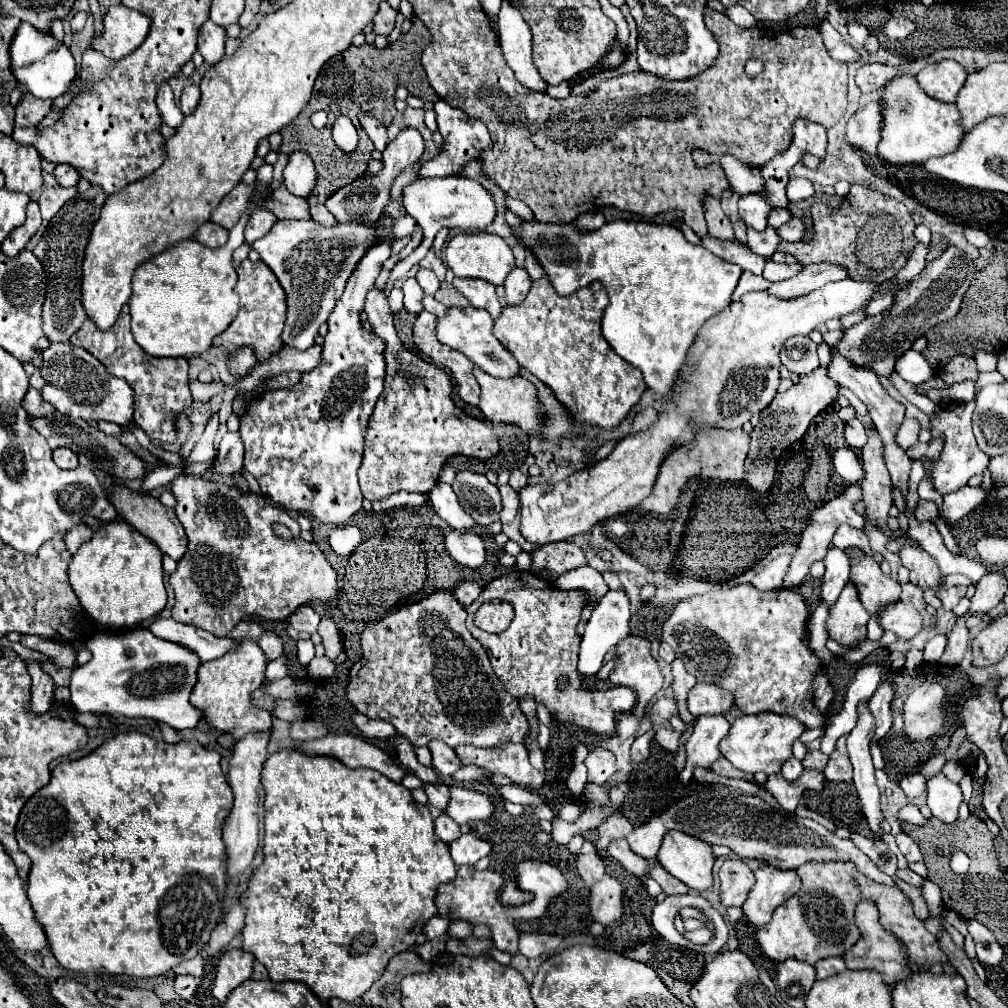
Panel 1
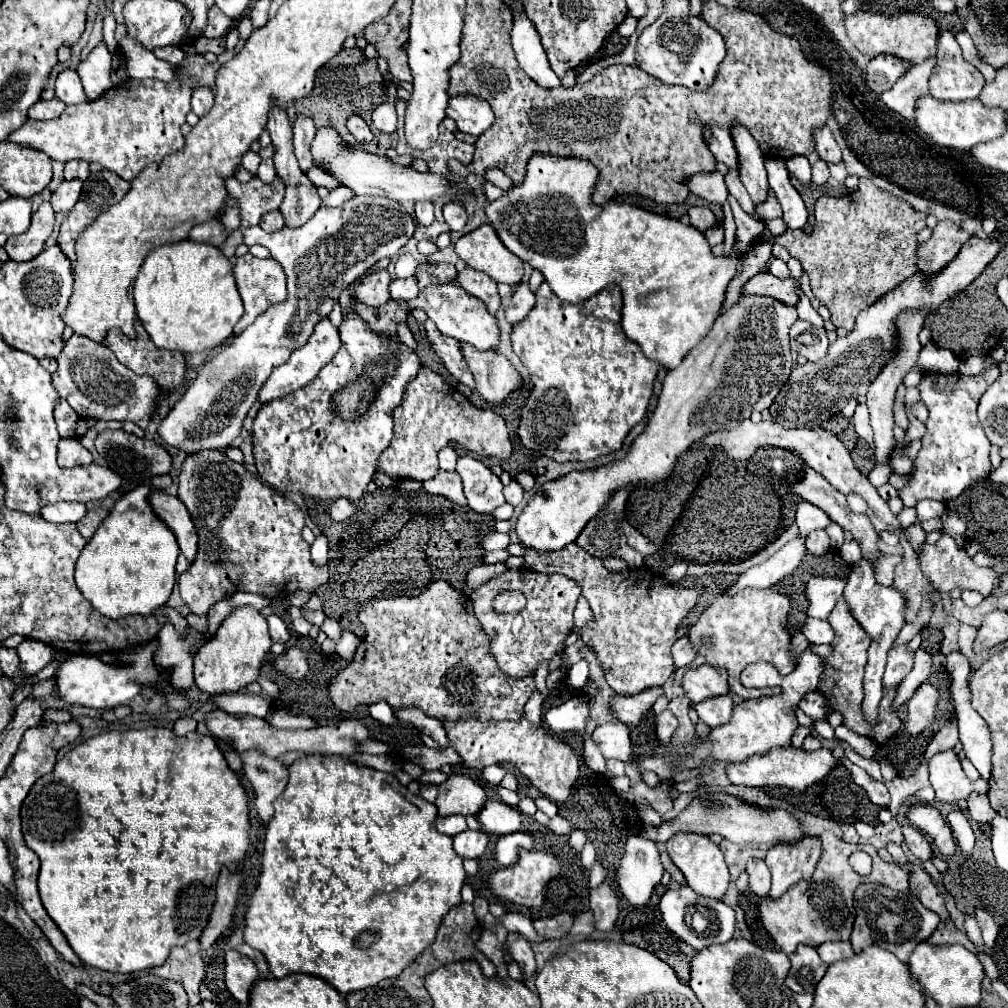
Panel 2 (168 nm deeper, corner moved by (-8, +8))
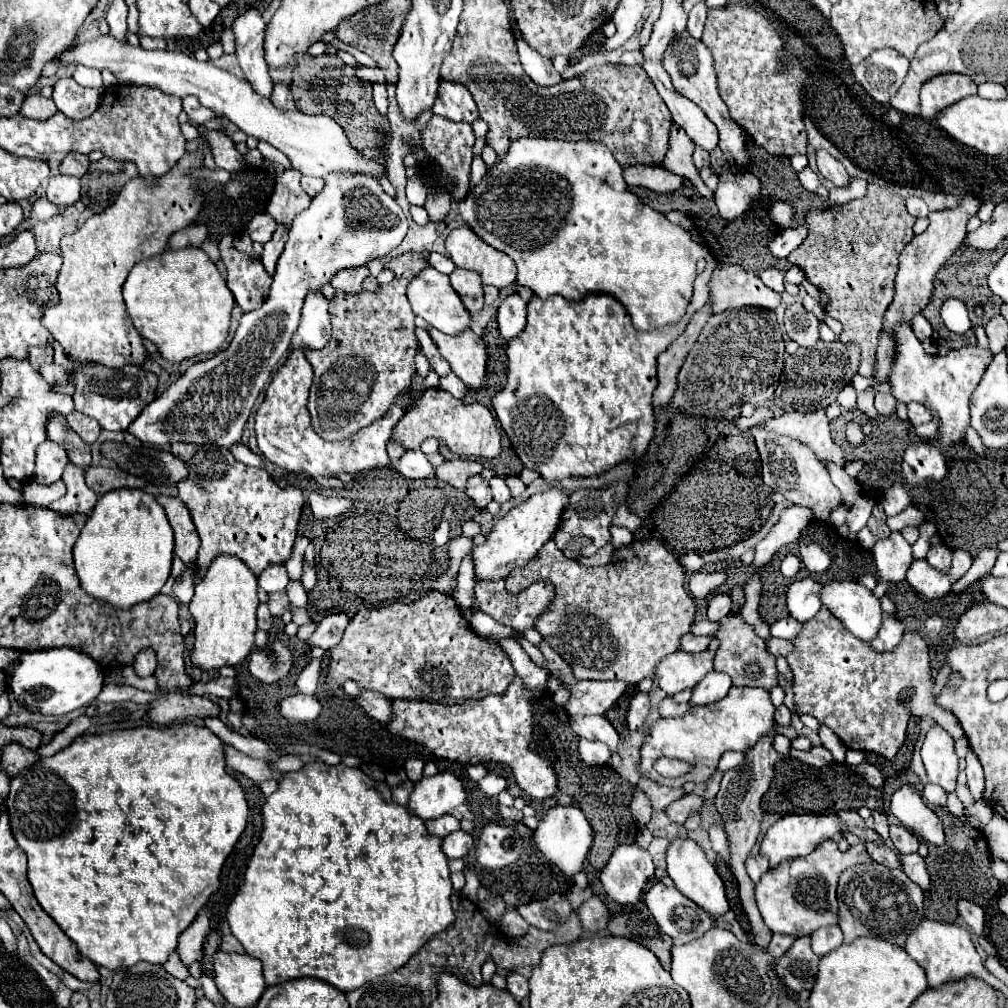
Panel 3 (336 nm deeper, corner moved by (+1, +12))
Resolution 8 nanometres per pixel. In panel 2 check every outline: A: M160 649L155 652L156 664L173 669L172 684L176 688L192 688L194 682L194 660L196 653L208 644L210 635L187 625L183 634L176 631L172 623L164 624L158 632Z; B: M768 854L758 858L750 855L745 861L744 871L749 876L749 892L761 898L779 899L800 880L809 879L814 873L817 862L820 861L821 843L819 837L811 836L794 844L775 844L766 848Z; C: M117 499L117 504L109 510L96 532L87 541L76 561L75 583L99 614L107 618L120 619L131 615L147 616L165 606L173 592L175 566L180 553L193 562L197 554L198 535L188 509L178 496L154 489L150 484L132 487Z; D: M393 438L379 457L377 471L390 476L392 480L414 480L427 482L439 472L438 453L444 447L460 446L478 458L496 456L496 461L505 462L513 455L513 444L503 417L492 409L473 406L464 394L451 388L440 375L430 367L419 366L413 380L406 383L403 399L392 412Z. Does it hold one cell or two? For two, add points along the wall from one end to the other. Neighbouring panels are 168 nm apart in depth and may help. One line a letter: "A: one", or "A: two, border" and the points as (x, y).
A: one
B: two, border (763, 856), (765, 865), (770, 872), (770, 886), (766, 894), (767, 896)
C: two, border (153, 488), (147, 496), (148, 504), (153, 513), (173, 533), (181, 552)
D: one

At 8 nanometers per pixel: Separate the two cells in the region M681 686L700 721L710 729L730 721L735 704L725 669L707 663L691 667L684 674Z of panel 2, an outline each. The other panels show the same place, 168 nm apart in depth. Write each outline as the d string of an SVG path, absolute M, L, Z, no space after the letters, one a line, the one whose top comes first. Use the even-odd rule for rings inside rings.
M707 663L689 668L683 676L681 686L692 706L708 698L730 693L725 669Z
M729 693L708 698L708 700L698 702L694 707L701 722L707 724L710 729L717 728L730 721L735 705L732 700L732 695Z

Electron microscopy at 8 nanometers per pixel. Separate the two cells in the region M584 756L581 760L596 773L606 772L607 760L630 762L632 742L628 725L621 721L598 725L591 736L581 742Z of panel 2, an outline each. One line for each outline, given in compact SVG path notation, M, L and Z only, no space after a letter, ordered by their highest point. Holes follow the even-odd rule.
M621 721L598 725L590 737L605 760L630 762L632 742L628 725Z
M589 736L586 740L582 740L581 743L584 744L584 756L581 754L581 760L585 761L585 764L587 764L593 772L606 772L607 760L602 757L602 753L600 753L599 749L596 747L593 738Z

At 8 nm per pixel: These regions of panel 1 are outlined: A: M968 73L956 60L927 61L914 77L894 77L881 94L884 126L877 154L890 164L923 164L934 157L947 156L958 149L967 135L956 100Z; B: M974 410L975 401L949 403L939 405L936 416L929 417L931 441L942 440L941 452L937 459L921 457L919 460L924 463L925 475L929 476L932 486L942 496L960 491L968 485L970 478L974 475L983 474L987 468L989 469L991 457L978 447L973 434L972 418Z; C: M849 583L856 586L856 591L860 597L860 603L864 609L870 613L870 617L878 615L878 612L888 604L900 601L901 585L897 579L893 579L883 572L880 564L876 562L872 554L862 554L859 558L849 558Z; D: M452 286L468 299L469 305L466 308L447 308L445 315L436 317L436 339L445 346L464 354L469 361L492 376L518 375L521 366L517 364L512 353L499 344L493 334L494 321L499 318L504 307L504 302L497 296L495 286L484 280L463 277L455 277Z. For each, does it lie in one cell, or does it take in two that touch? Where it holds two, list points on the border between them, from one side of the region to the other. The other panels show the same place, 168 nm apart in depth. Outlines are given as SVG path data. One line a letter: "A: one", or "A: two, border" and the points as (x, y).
A: two, border (915, 76), (919, 87), (926, 94), (934, 99), (955, 103)
B: one
C: one
D: two, border (469, 305), (480, 307), (494, 319)

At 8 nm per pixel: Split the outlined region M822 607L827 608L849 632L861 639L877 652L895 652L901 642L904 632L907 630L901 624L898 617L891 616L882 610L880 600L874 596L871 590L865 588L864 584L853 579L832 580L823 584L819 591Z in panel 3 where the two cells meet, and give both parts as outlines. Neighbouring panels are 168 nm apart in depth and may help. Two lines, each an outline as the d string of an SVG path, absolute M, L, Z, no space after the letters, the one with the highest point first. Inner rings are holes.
M853 579L832 580L823 584L819 591L819 598L822 607L827 608L849 632L861 639L864 643L872 643L878 635L879 627L882 624L882 606L880 600L874 596L871 590L865 588L864 584Z
M883 612L882 624L879 627L878 635L875 636L870 646L877 652L895 652L906 630L898 617Z

